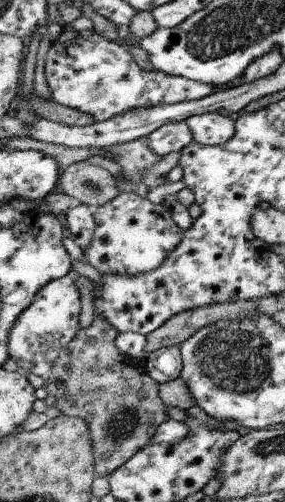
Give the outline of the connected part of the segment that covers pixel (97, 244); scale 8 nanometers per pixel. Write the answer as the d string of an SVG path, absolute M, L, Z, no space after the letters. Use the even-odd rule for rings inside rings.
M120 191L114 199L92 210L94 233L86 247L82 247L82 257L98 273L116 275L141 275L156 269L166 255L178 245L182 237L181 228L172 220L172 209L165 202L152 204L135 192Z

